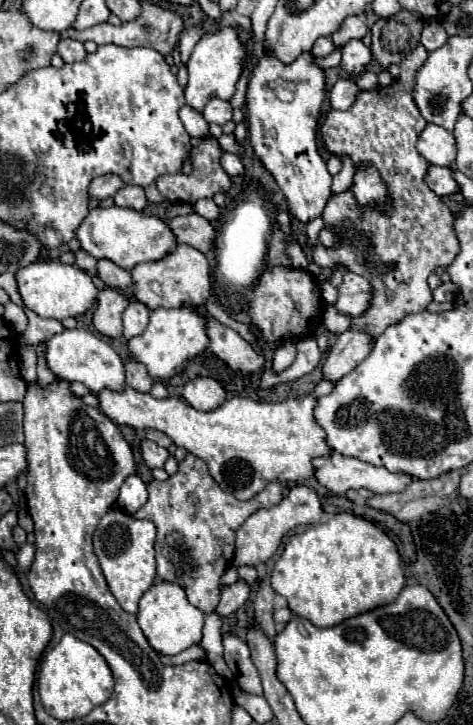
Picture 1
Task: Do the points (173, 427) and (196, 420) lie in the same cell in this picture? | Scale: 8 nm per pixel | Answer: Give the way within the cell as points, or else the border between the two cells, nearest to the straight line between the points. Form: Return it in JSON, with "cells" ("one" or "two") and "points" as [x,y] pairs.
{"cells":"one","points":[[183,422]]}

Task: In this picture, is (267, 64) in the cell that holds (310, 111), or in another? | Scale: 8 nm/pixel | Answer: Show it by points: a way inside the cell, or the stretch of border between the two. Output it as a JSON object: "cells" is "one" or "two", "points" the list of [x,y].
{"cells":"one","points":[[264,107],[258,93]]}

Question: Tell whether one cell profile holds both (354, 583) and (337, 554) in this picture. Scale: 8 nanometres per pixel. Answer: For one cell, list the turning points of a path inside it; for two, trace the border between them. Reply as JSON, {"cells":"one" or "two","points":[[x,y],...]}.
{"cells":"one","points":[[346,568]]}

